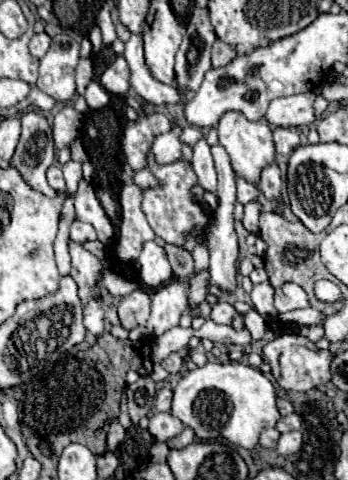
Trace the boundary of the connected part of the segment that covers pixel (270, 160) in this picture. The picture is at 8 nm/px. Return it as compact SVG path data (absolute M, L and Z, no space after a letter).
M228 111L222 115L220 125L218 125L218 141L230 155L234 175L242 177L248 183L256 183L260 179L262 169L268 165L274 165L274 161L276 161L272 131L270 131L268 123L264 123L264 121L252 123L252 121L244 119L244 115L236 115L234 111Z

